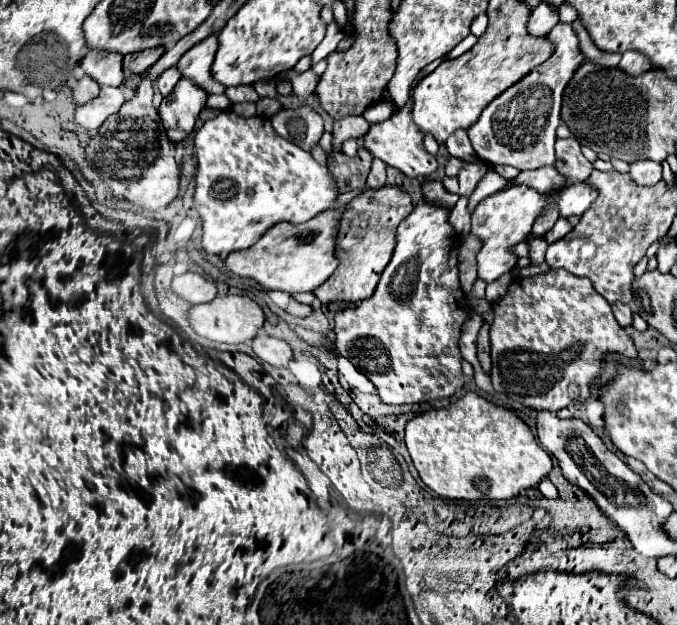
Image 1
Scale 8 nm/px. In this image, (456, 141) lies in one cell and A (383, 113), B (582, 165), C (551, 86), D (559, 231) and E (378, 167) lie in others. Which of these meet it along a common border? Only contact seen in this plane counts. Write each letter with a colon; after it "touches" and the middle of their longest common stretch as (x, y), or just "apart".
A: apart
B: apart
C: touches (471, 144)
D: apart
E: apart

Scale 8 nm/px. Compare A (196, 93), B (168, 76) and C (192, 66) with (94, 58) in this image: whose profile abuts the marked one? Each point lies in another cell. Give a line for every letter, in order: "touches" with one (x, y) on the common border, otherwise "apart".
A: apart
B: apart
C: apart

